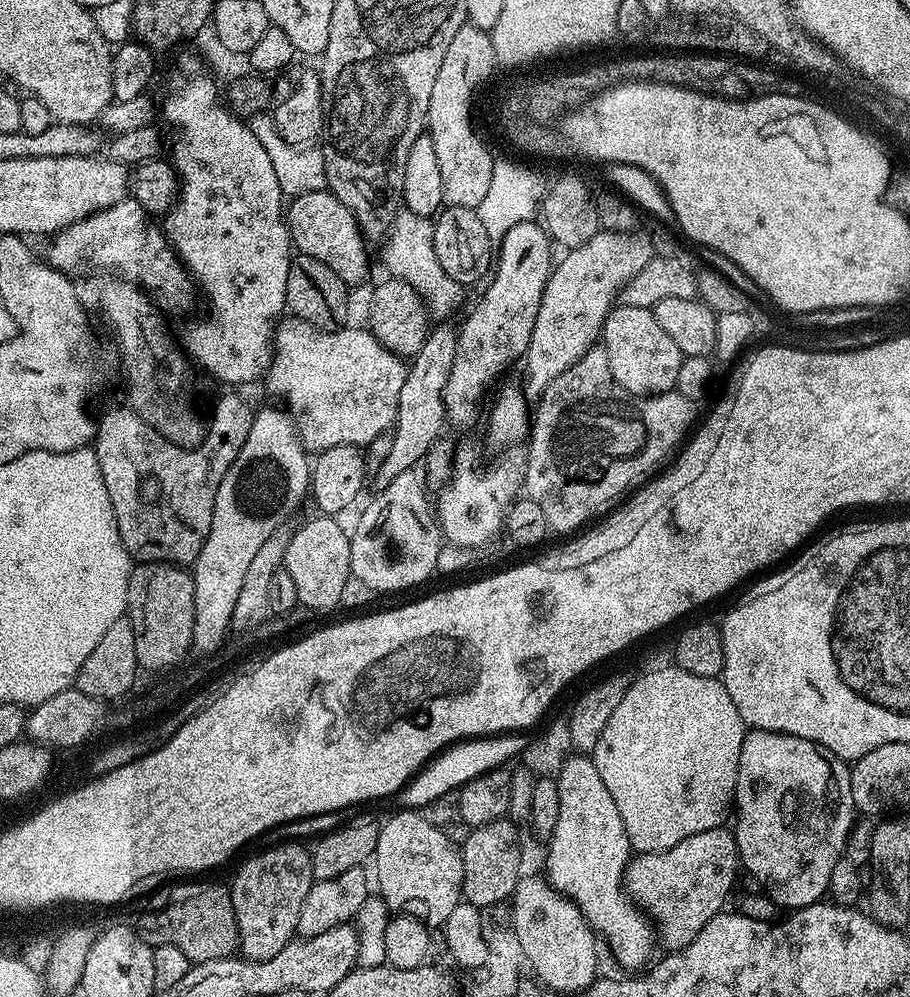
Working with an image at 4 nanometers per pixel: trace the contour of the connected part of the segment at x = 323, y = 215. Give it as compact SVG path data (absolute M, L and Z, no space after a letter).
M327 190L291 197L289 204L292 205L287 205L286 223L295 251L318 258L318 262L326 262L344 284L355 286L362 283L368 276L369 245L354 214L350 214L350 210L346 210L346 206L342 206L342 202Z

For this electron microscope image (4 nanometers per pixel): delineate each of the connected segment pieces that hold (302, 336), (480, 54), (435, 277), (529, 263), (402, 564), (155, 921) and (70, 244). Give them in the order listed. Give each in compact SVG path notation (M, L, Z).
M284 318L274 330L272 361L262 377L262 384L269 388L270 395L276 395L281 400L279 403L291 416L292 423L296 425L296 435L309 453L325 452L330 450L330 446L367 442L395 425L398 394L402 394L408 364L386 350L386 346L382 346L367 327L345 326L330 333L310 326L304 320Z
M465 22L450 41L442 57L438 78L434 78L426 132L434 142L434 154L438 154L444 204L449 208L466 206L477 209L490 190L494 156L488 153L479 134L472 129L472 95L491 78L492 71L497 71L497 68L491 32Z
M401 209L392 222L384 248L384 268L393 279L414 286L426 303L429 317L436 322L447 321L460 304L462 285L450 278L439 265L434 251L433 223L424 216Z
M536 220L513 226L498 242L494 271L487 281L488 289L481 294L480 301L473 306L464 325L461 323L458 328L458 351L454 354L454 367L450 370L444 391L449 425L470 427L480 416L484 391L507 370L511 360L519 361L530 346L530 334L538 318L542 290L546 290L546 282L554 267L552 248L554 241L548 229Z
M419 471L398 474L394 482L375 493L377 496L365 506L356 529L351 529L352 576L366 587L376 592L400 592L434 576L442 533L424 488L426 484Z
M192 884L181 900L176 900L173 904L158 909L157 912L146 913L140 921L135 921L134 927L137 934L150 945L178 946L178 950L182 950L182 954L186 954L186 958L193 964L231 956L237 951L240 943L240 931L234 914L231 891L225 885L223 888L220 884Z
M126 198L55 233L47 241L52 258L49 257L46 263L69 278L76 278L79 272L84 272L87 268L97 268L100 274L119 274L145 290L157 288L161 298L169 304L169 310L180 312L192 304L194 281L189 276L188 269L181 265L176 251L170 247L168 237L158 230L157 225L155 228L148 224L148 220L149 213L140 207L139 202Z

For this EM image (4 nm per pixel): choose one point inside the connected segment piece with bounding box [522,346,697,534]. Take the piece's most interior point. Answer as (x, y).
(590, 439)

